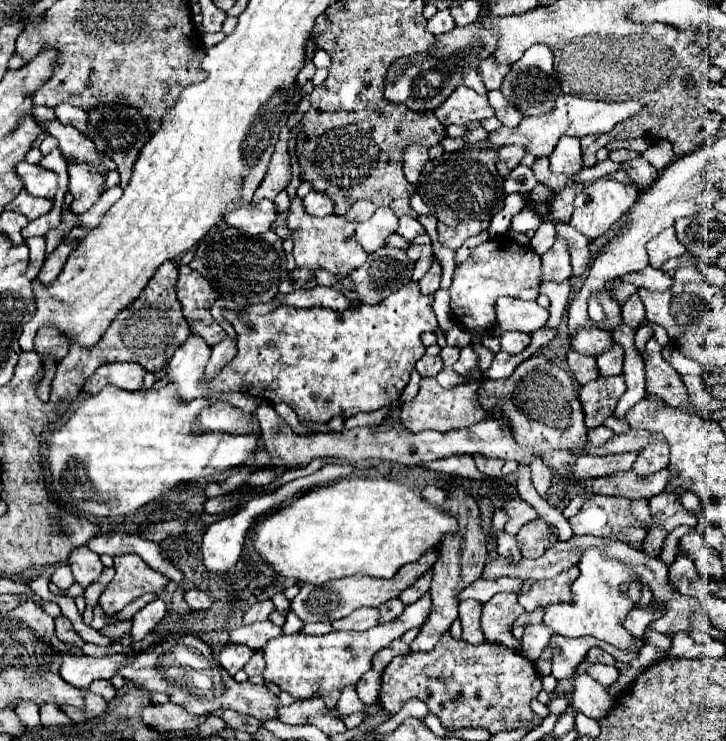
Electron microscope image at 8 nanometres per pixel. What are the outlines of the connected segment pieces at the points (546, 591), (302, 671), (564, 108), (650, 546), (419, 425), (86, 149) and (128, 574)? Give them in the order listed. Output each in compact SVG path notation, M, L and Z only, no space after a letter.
M572 566L570 570L558 574L550 580L538 580L530 588L530 592L518 596L518 602L524 606L526 612L532 612L540 606L550 606L556 602L570 602L570 596L572 596L570 586L578 578L578 574L580 574L580 570L576 570L576 566Z
M424 594L418 602L404 608L404 612L386 624L374 626L366 632L330 632L324 636L292 634L278 636L264 646L264 678L282 690L290 692L294 698L316 698L328 696L334 688L342 690L348 684L356 684L364 672L372 668L372 656L386 648L392 640L406 634L410 628L418 628L430 614L430 594Z
M560 94L556 100L556 108L550 116L528 116L520 122L518 128L500 126L496 132L488 134L488 142L494 148L526 146L526 150L534 156L550 156L550 152L554 150L560 136L568 134L568 136L580 138L586 134L604 134L604 132L612 130L618 122L626 120L628 116L634 116L640 108L642 108L642 104L634 102L634 100L630 100L630 102L602 102L602 100L586 100L586 98L578 98L578 96Z
M666 488L664 492L660 492L658 496L650 498L650 510L652 510L652 516L656 518L658 526L654 530L650 530L648 538L646 538L646 554L648 556L656 556L664 544L664 538L680 524L688 524L688 526L696 526L698 524L698 518L688 514L684 510L684 506L680 504L678 500L678 494L676 490L670 490Z
M534 354L524 360L514 374L504 380L482 378L446 390L436 382L436 378L422 378L418 396L412 402L402 404L400 422L414 434L424 430L450 432L472 426L474 422L486 418L494 418L496 402L504 416L512 422L516 442L534 448L552 474L556 474L556 478L560 474L568 474L568 466L572 466L574 458L578 456L572 454L572 450L588 444L588 428L584 426L584 414L574 380L566 370L560 368L556 360L548 360L542 354Z
M58 120L40 124L50 136L58 138L58 148L62 150L62 154L68 160L76 160L76 162L94 162L94 164L104 164L110 170L110 164L114 164L114 160L102 156L100 152L96 152L94 142L90 138L86 138L84 134L80 134L78 130L74 130L72 126L64 126Z
M124 554L114 558L114 580L100 596L100 606L106 614L120 612L130 600L146 592L162 592L168 586L168 578L152 570L138 554Z

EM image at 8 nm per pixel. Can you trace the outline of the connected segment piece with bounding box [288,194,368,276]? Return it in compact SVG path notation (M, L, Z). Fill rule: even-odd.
M294 194L292 206L290 206L290 216L288 216L288 228L290 228L290 232L292 232L290 236L294 240L292 254L296 258L296 266L308 266L312 270L326 268L328 272L332 272L336 276L346 276L356 266L364 264L368 258L368 254L356 242L356 236L354 236L356 226L358 226L358 222L348 222L348 220L344 220L344 216L338 216L338 214L330 214L326 218L306 214L302 198L298 198Z

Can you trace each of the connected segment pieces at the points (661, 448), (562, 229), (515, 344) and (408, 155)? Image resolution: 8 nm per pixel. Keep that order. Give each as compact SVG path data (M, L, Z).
M656 440L638 452L638 458L632 470L640 476L648 476L648 474L654 474L656 470L668 468L668 462L670 462L670 446L666 442Z
M556 222L556 230L558 230L558 236L562 236L568 242L570 256L572 256L572 276L580 278L590 264L590 250L588 250L590 240L580 232L576 232L570 224Z
M502 332L500 344L502 344L504 352L520 354L524 348L530 346L530 334L524 334L524 332Z
M412 144L410 148L406 148L406 152L404 152L404 176L408 178L410 184L418 182L418 176L420 176L426 162L428 162L428 148L424 148L420 144Z

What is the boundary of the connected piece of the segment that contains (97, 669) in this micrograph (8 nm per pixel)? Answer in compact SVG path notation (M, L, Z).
M136 652L108 654L102 658L66 656L60 674L68 684L76 688L88 688L94 680L110 680L116 670L120 670L120 666L128 666L132 658L136 658Z

